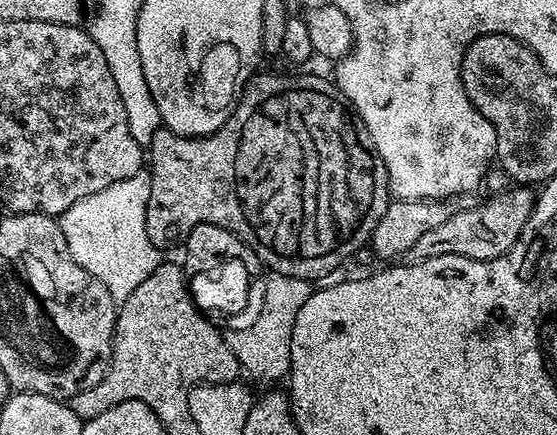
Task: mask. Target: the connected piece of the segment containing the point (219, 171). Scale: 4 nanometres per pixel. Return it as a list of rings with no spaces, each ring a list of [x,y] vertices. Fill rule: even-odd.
[[[259,72],[242,90],[238,106],[232,111],[232,115],[215,133],[209,133],[206,137],[181,137],[172,130],[160,127],[150,140],[148,146],[148,172],[150,175],[150,194],[148,195],[148,207],[146,208],[146,230],[150,240],[155,245],[162,247],[181,242],[197,225],[215,225],[232,231],[241,239],[249,249],[257,255],[259,262],[266,265],[271,274],[280,276],[292,276],[296,279],[308,282],[317,282],[317,277],[326,277],[337,265],[342,265],[361,245],[365,246],[370,240],[376,223],[380,223],[380,215],[384,215],[387,205],[392,198],[390,196],[390,176],[386,174],[386,164],[372,161],[366,153],[362,153],[362,145],[366,149],[374,149],[369,139],[361,141],[358,138],[359,130],[353,129],[350,124],[355,124],[356,114],[350,101],[338,90],[333,80],[325,81],[322,77],[281,77],[278,73]],[[370,163],[374,163],[374,193],[370,201]]]

